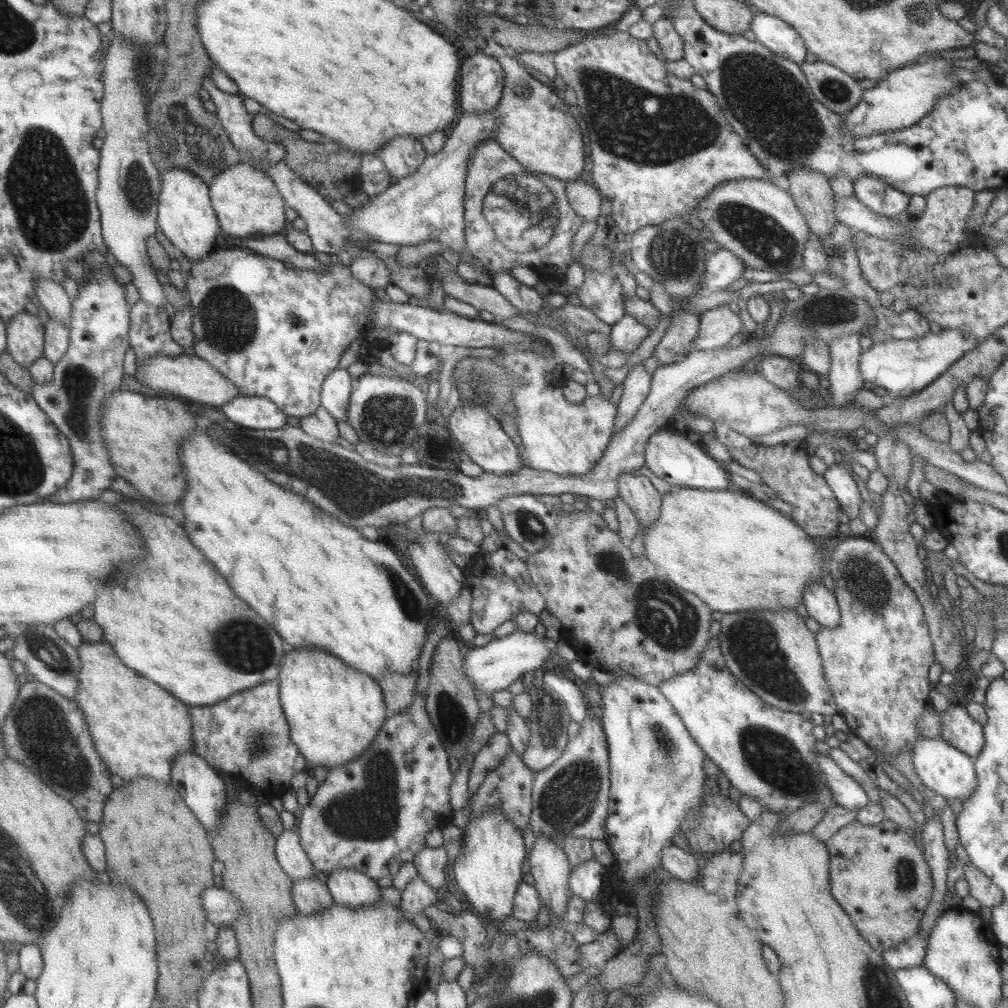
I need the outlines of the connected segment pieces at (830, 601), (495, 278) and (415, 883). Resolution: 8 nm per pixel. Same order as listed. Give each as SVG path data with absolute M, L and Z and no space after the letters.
M818 580L806 584L803 591L802 603L808 616L817 621L823 628L837 628L840 621L840 610L834 593L831 593Z
M510 271L491 273L490 285L497 289L517 310L538 316L543 308L544 299L541 298L535 287L522 285L510 275Z
M419 875L408 882L405 889L400 892L400 895L399 911L409 921L415 919L417 915L421 915L425 907L440 898L440 892L435 892L429 888L425 881L419 879Z

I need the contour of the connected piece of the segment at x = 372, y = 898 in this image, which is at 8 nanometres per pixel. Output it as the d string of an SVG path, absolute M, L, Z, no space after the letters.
M338 868L325 881L332 903L343 907L367 907L381 899L380 887L362 872Z

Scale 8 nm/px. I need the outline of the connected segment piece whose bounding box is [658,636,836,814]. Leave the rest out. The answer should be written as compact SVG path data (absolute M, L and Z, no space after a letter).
M717 636L707 641L701 658L693 668L661 682L658 689L672 704L704 755L720 768L739 794L755 799L762 810L786 814L808 804L818 804L826 812L836 804L816 761L816 739L811 733L811 721L803 719L800 713L785 712L764 704L756 694L743 686L726 667Z

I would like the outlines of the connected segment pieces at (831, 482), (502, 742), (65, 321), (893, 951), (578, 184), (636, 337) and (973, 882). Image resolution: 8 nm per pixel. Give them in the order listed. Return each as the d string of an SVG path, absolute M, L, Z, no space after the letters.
M834 463L826 468L822 476L848 518L851 520L858 518L862 503L861 494L857 491L857 485L853 482L853 476L849 474L849 470Z
M495 732L474 755L469 769L467 784L472 795L483 782L487 773L497 768L510 750L508 736L503 732Z
M37 278L34 287L38 302L45 309L48 318L60 322L68 329L72 302L63 287L46 278Z
M918 932L915 937L882 953L883 962L893 970L921 965L927 950L927 939Z
M580 178L565 183L564 195L569 206L584 222L595 221L599 216L603 197L594 187L583 182Z
M623 315L614 325L610 325L608 343L611 348L619 350L626 355L634 354L640 342L651 330L639 324L632 316Z
M959 864L963 870L964 880L969 885L969 895L979 903L980 907L998 906L1002 900L1002 893L987 876L975 866Z

